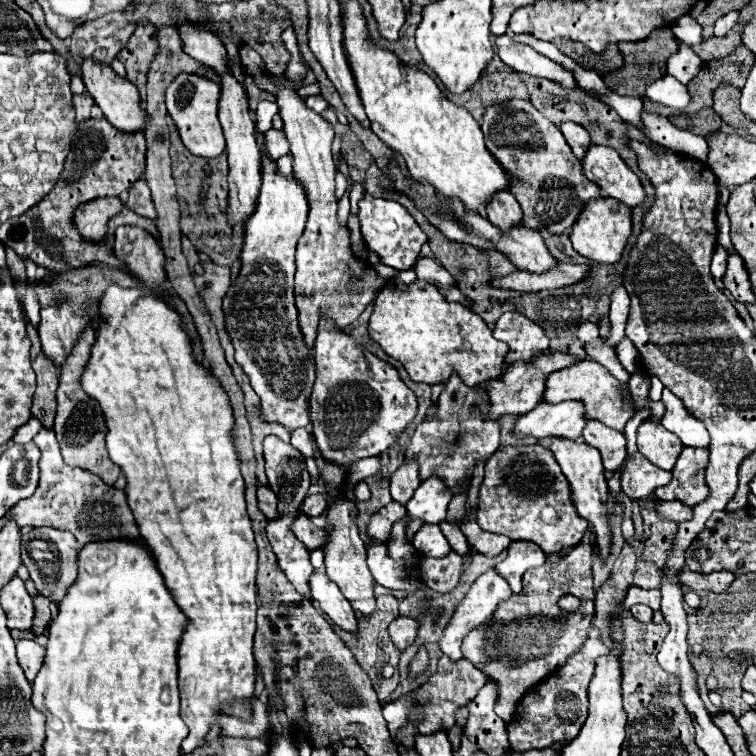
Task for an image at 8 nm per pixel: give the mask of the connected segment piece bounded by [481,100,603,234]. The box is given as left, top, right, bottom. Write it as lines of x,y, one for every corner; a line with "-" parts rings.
511,100
505,106
487,108
481,128
489,152
517,178
511,194
515,194
523,208
525,228
569,234
587,202
603,198
601,188
583,174
583,164
569,150
561,130
531,102

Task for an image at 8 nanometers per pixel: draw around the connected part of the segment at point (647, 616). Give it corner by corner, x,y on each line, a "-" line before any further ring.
635,604
631,608
631,614
639,620
639,622
651,622
653,620
653,610
649,606
643,606
643,604

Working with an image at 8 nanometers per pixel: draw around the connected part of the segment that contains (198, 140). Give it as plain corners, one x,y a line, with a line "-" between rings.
181,72
167,88
167,112
173,118
183,144
191,154
203,158
217,158
225,150
225,138
219,124
219,100
221,100
221,84
213,82
201,74

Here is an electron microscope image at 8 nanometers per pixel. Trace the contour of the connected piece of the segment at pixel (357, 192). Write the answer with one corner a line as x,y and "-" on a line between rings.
355,182
353,184
353,190
351,190
351,214
355,214
357,216
357,204
359,204
359,200
365,196
367,192
365,192
365,186
363,186
363,182

